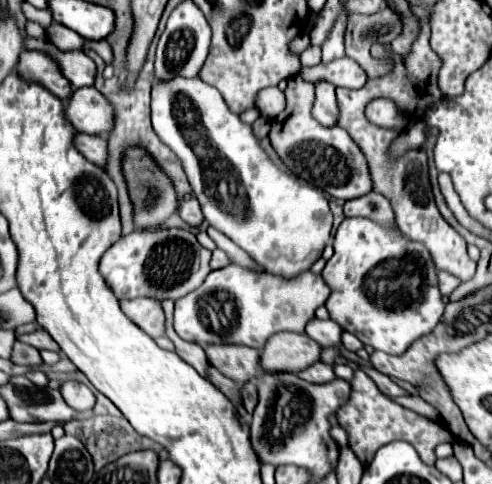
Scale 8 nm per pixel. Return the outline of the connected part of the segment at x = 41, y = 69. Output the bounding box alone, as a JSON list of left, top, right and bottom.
[18,51,74,101]

